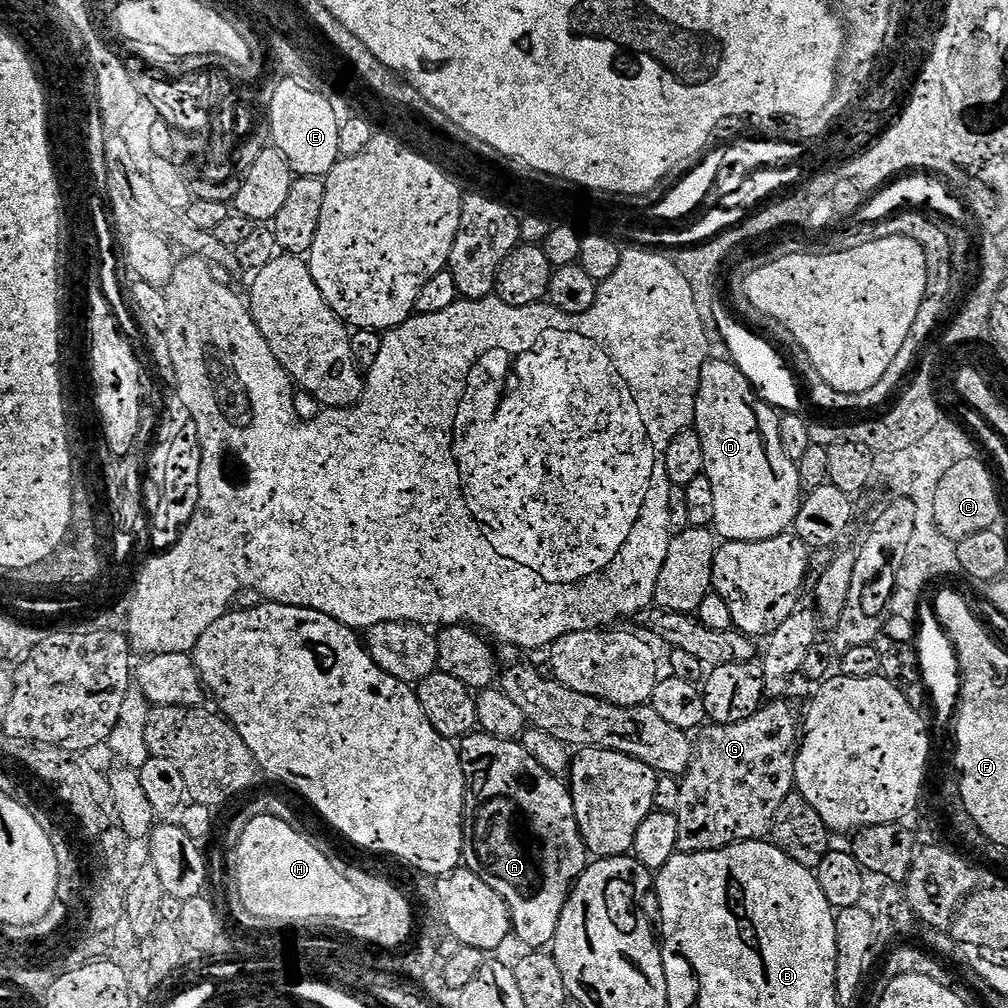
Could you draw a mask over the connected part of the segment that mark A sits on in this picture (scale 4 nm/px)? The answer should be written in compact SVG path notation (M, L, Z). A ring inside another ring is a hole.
M473 734L463 737L459 741L460 761L464 767L464 777L468 780L468 788L470 796L477 800L480 805L476 808L476 829L470 832L470 852L476 855L480 865L478 865L480 876L486 882L486 886L490 886L490 890L494 890L508 904L508 909L512 915L512 927L514 929L515 939L520 939L528 950L544 950L551 945L552 939L556 936L558 930L558 922L562 910L568 901L568 894L572 891L577 880L580 879L584 869L590 863L590 853L588 847L584 845L584 839L580 833L580 827L576 821L574 814L574 802L569 785L563 779L550 774L550 770L543 769L542 766L534 760L520 742L514 740L500 740L497 736L486 736L483 734Z

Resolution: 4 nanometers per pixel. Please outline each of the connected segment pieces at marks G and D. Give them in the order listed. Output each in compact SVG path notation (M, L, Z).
M768 702L755 712L750 718L746 718L737 724L717 724L709 727L709 732L705 734L704 741L699 741L694 752L694 759L691 768L683 777L680 789L682 790L682 806L675 812L676 831L678 833L675 847L682 852L713 852L719 848L728 848L731 844L740 844L744 840L762 840L773 831L773 824L783 799L794 792L796 783L796 754L798 751L798 741L802 736L802 728L798 723L798 716L791 712L784 705L784 702Z
M710 358L702 366L694 430L702 438L703 475L712 487L711 523L717 537L727 542L785 535L800 509L799 467L782 450L777 409L760 396L731 359Z

